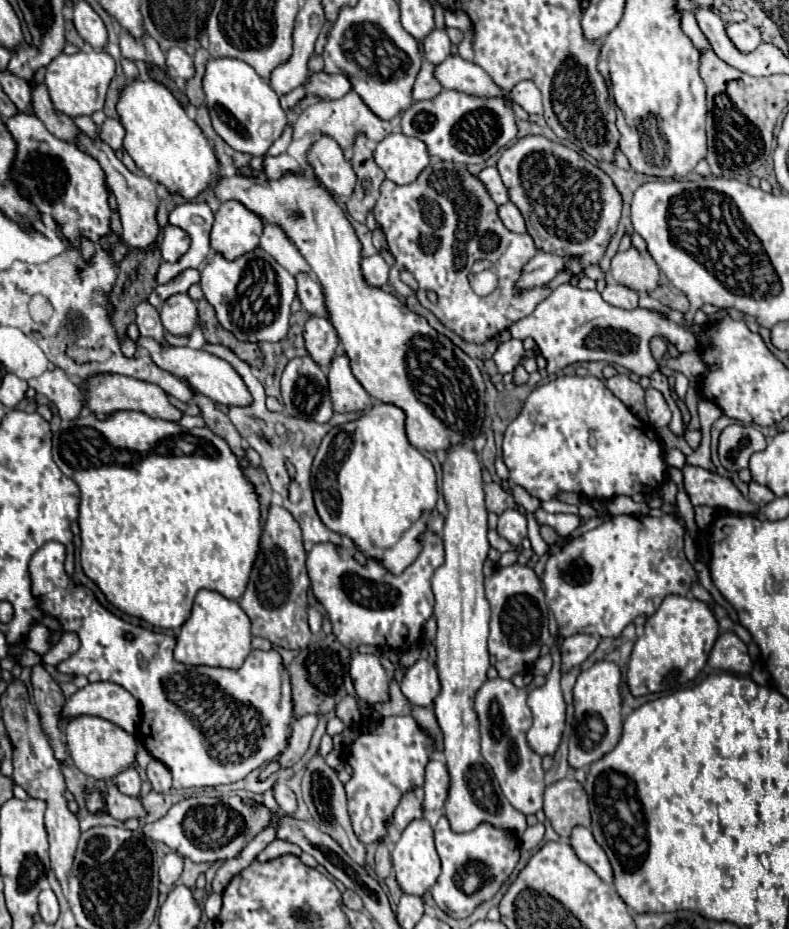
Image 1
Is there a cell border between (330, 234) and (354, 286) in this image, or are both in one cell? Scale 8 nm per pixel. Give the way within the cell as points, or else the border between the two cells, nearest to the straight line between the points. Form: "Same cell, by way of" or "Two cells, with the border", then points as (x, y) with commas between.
Same cell, by way of (333, 255)

